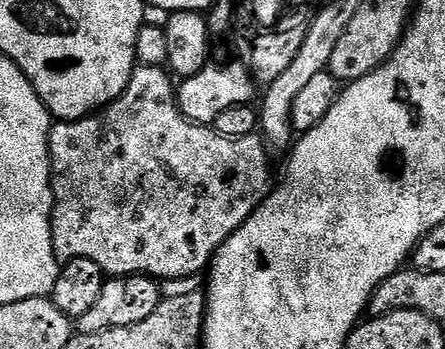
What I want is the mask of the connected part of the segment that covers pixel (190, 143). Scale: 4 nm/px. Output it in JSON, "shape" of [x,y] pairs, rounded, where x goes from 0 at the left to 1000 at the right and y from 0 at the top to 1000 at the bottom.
{"shape":[[[319,183],[301,192],[294,212],[294,235],[285,246],[285,258],[276,258],[276,269],[263,284],[256,298],[245,301],[243,309],[211,321],[207,332],[189,332],[184,344],[142,344],[121,352],[110,370],[110,461],[119,479],[119,711],[128,722],[130,748],[144,751],[148,745],[166,745],[169,739],[196,739],[204,751],[213,751],[213,762],[222,762],[238,794],[252,797],[258,791],[342,791],[355,805],[369,808],[375,802],[411,802],[418,797],[440,794],[440,779],[458,782],[472,765],[474,748],[490,711],[501,693],[510,693],[510,682],[519,682],[519,670],[528,670],[528,659],[537,659],[537,648],[546,648],[555,636],[555,625],[571,607],[598,562],[604,559],[609,542],[618,527],[618,504],[613,516],[613,481],[604,473],[607,427],[600,421],[593,398],[580,395],[575,387],[548,390],[535,401],[519,395],[501,395],[492,387],[476,361],[458,355],[438,355],[425,344],[402,315],[398,301],[398,269],[393,261],[393,241],[384,226],[382,209],[371,195],[351,195],[348,189],[330,189]]]}

